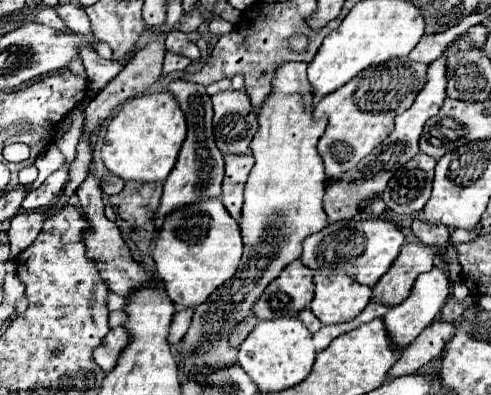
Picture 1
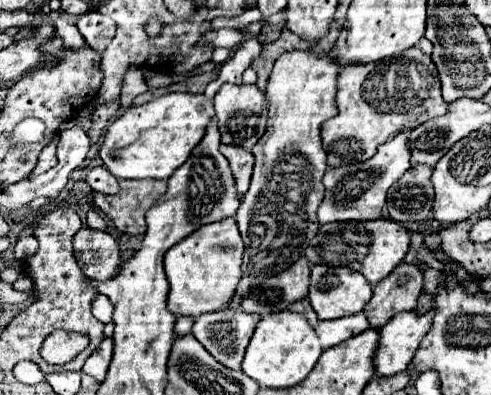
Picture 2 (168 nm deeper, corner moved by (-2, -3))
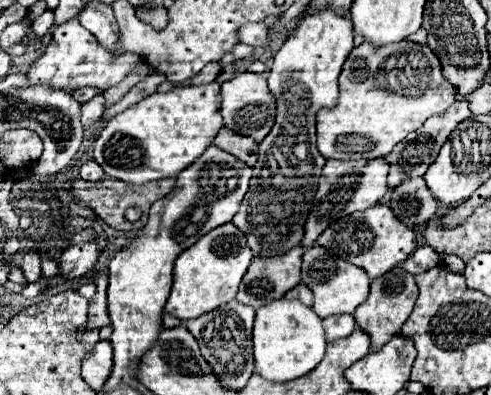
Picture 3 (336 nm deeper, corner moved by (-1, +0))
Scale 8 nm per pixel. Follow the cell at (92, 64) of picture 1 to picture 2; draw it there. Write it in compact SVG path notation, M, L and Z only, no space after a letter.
M52 13L52 19L54 19L54 27L56 27L56 33L62 37L62 41L64 41L64 47L68 47L68 49L80 49L82 47L82 35L80 35L80 31L72 25L72 23L68 23L68 21L64 21L62 17L60 17L60 13Z

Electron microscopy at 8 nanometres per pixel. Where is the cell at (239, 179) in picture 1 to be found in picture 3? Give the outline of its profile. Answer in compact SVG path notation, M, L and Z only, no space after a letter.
M221 128L219 134L215 136L213 144L217 148L233 154L235 158L241 158L241 162L245 162L247 166L253 166L257 162L257 144L249 136L241 136L227 128Z

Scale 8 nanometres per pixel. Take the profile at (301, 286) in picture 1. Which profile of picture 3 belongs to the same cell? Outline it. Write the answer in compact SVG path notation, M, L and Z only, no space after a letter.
M295 246L283 256L267 260L255 258L245 272L245 278L237 292L237 300L257 310L265 306L265 302L283 298L285 292L301 282L303 252L305 250L301 246Z

